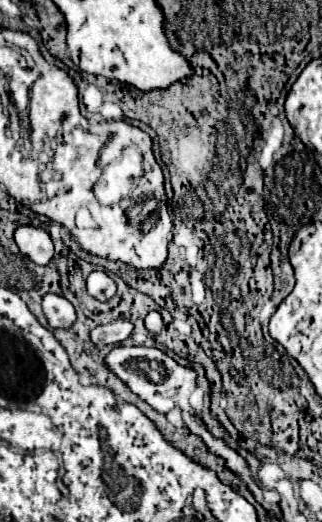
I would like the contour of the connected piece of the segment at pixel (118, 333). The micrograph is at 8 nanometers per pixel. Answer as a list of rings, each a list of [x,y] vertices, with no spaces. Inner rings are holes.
[[[115,320],[115,322],[109,322],[105,326],[97,326],[91,330],[91,342],[95,346],[105,346],[105,344],[119,344],[123,342],[125,338],[131,336],[131,330],[133,330],[133,324],[129,320]]]

